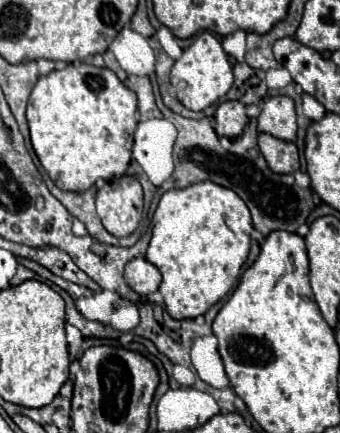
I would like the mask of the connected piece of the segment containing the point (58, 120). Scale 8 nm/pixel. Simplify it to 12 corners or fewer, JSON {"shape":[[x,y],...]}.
{"shape":[[110,69],[42,75],[26,119],[56,187],[126,173],[136,93]]}

